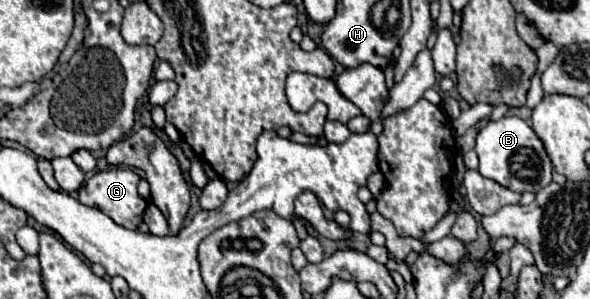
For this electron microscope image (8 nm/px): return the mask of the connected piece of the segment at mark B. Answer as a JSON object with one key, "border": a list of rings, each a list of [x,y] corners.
{"border":[[[505,116],[497,122],[489,122],[479,134],[475,152],[479,156],[479,172],[485,178],[491,178],[499,182],[505,188],[511,188],[519,194],[523,192],[539,192],[551,182],[551,160],[543,148],[543,142],[537,138],[533,128],[517,118],[517,116]]]}

